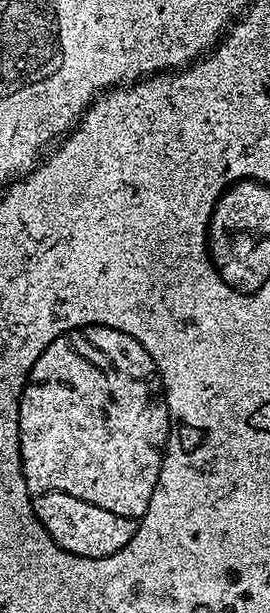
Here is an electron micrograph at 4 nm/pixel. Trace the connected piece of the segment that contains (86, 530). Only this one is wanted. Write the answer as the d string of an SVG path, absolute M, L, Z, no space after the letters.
M34 467L34 499L30 501L32 510L44 530L64 550L77 556L104 558L116 554L126 546L136 534L139 518L126 518L114 512L100 510L100 506L92 506L84 498L72 498L72 494L64 494L64 490L46 492L46 487L40 484L40 469Z

